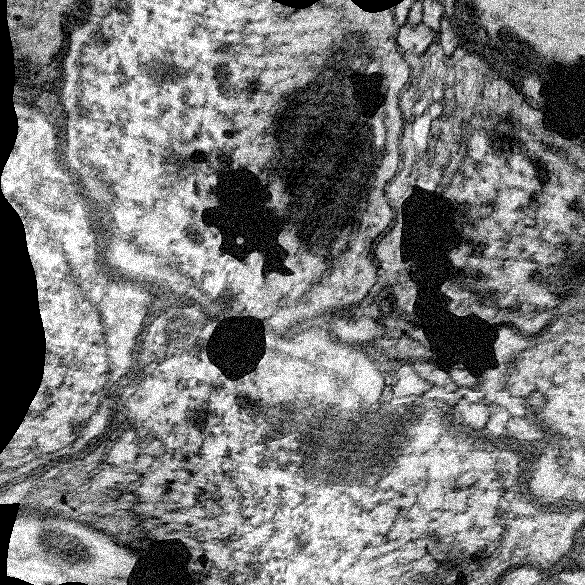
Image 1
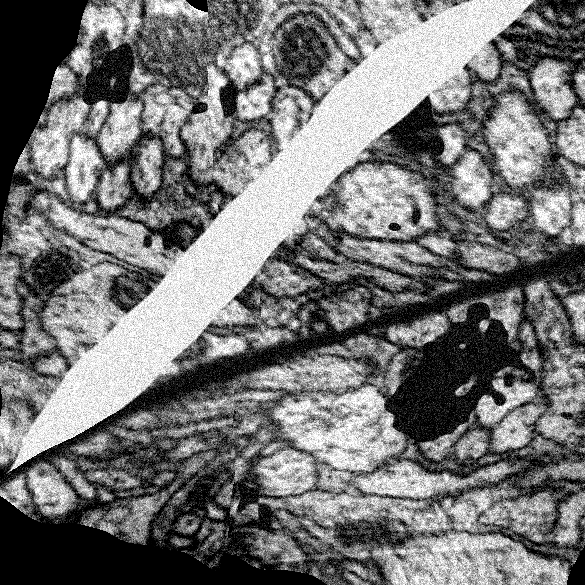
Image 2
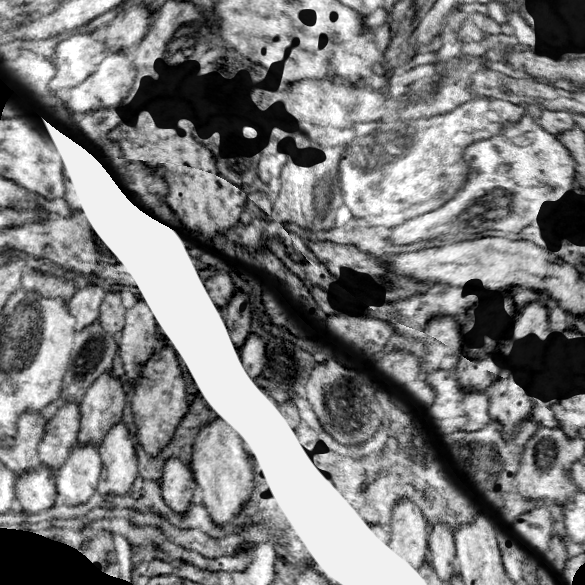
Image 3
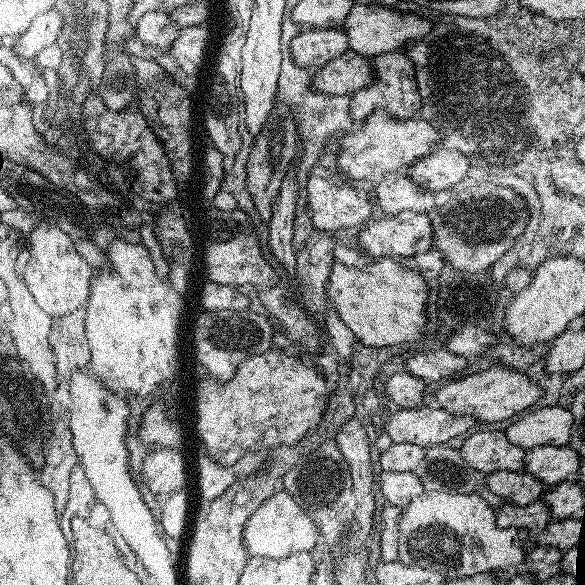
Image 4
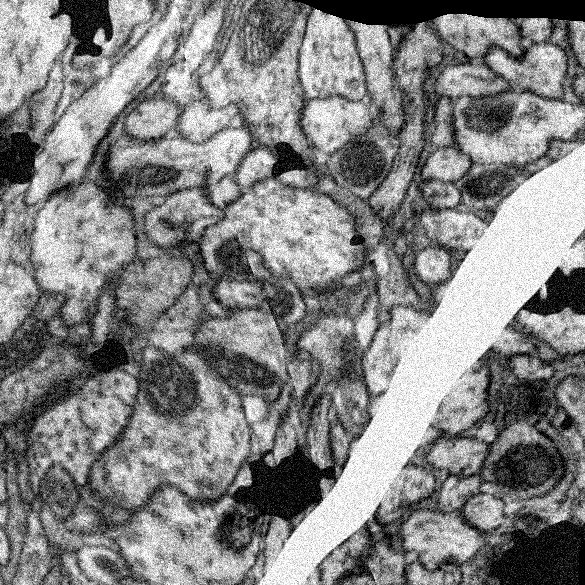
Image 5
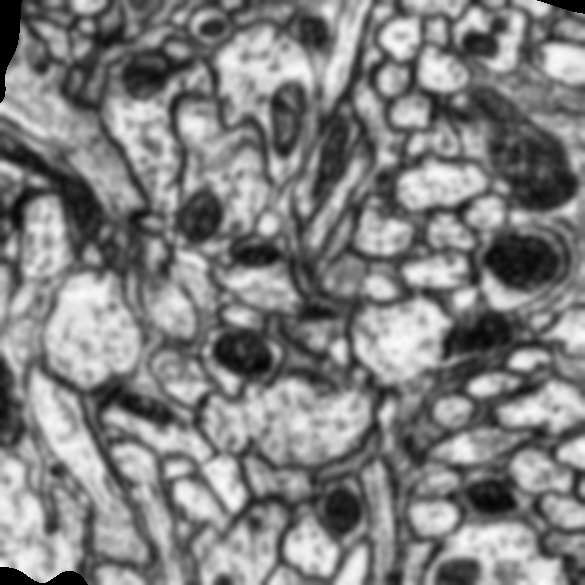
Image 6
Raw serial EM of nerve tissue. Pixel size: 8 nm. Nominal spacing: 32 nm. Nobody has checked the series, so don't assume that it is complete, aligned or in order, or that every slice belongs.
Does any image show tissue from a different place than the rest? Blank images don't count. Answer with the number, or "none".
1

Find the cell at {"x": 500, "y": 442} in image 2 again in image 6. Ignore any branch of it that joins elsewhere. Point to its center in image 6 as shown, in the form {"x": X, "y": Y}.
{"x": 195, "y": 501}

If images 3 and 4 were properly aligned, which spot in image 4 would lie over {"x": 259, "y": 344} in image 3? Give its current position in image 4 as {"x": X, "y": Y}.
{"x": 450, "y": 336}

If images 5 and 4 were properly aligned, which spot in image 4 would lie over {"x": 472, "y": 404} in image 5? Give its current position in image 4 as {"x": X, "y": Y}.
{"x": 413, "y": 293}

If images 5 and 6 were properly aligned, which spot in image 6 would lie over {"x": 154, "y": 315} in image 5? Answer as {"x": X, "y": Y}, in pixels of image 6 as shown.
{"x": 174, "y": 273}

